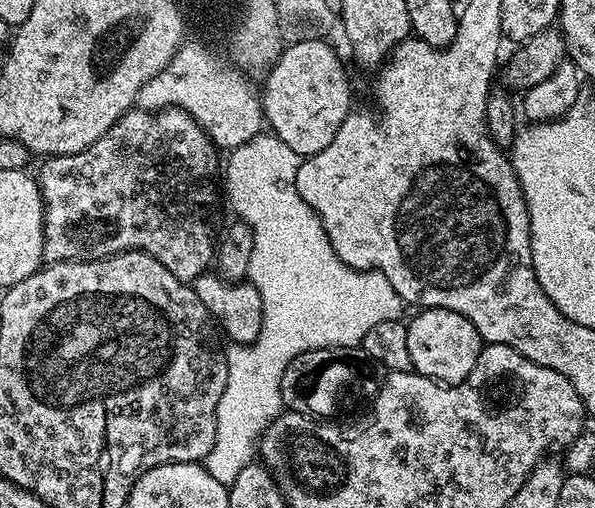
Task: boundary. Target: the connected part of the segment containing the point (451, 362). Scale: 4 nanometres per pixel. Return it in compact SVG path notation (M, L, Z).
M423 308L415 313L418 314L406 325L413 372L442 385L458 385L468 379L468 375L472 375L472 367L476 367L476 359L480 359L484 344L476 327L472 327L472 323L464 319L464 315L451 309Z

